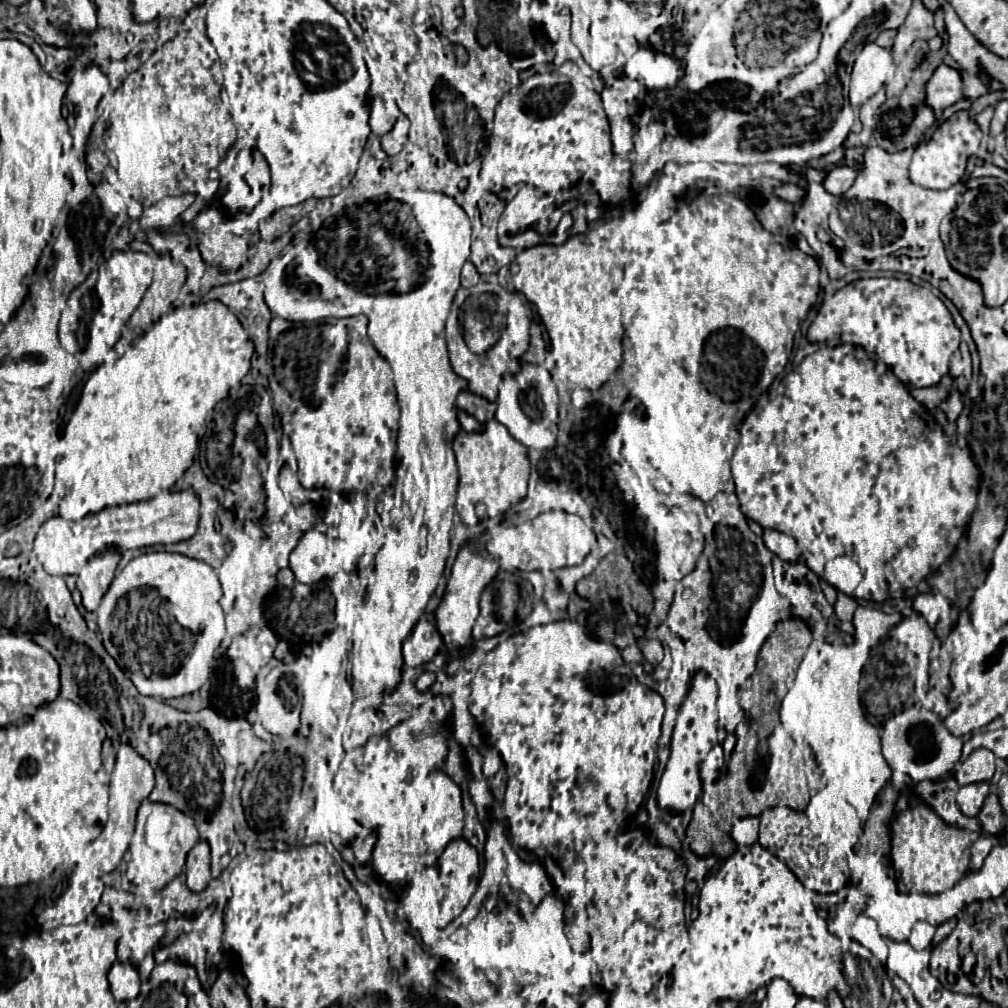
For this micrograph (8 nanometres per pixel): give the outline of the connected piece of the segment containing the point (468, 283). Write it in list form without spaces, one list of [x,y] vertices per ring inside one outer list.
[[[467,261],[467,263],[463,265],[463,273],[461,273],[461,285],[463,285],[463,287],[473,287],[473,285],[477,285],[479,281],[481,281],[481,277],[479,277],[477,269],[473,267],[473,263],[471,263],[471,261]]]

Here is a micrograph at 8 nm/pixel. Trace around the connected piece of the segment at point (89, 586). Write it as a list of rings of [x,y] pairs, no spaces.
[[[105,551],[91,557],[77,575],[77,589],[83,595],[83,605],[89,611],[95,611],[101,603],[101,597],[107,593],[113,583],[117,565],[121,561],[119,551]]]

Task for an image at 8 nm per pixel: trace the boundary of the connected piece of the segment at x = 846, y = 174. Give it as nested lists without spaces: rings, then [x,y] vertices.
[[[839,165],[829,175],[825,175],[823,187],[827,193],[841,197],[841,193],[849,191],[849,187],[853,185],[853,179],[855,179],[855,169],[847,167],[847,165]]]

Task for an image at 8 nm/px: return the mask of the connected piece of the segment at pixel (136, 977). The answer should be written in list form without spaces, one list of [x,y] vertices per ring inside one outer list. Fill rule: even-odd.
[[[117,961],[109,973],[107,973],[109,985],[113,995],[117,995],[121,1001],[129,1001],[135,999],[139,995],[139,985],[141,985],[141,973],[137,967],[133,967],[131,963],[123,963]]]

